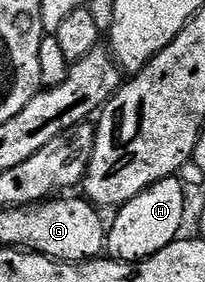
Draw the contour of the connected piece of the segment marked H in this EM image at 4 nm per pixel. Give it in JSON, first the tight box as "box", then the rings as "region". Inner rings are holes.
{"box":[107,176,187,261],"region":[[[180,176],[159,179],[147,187],[135,199],[120,206],[107,225],[107,253],[114,261],[145,261],[151,255],[163,251],[171,242],[182,236],[181,228],[185,225],[185,193],[187,186]]]}

